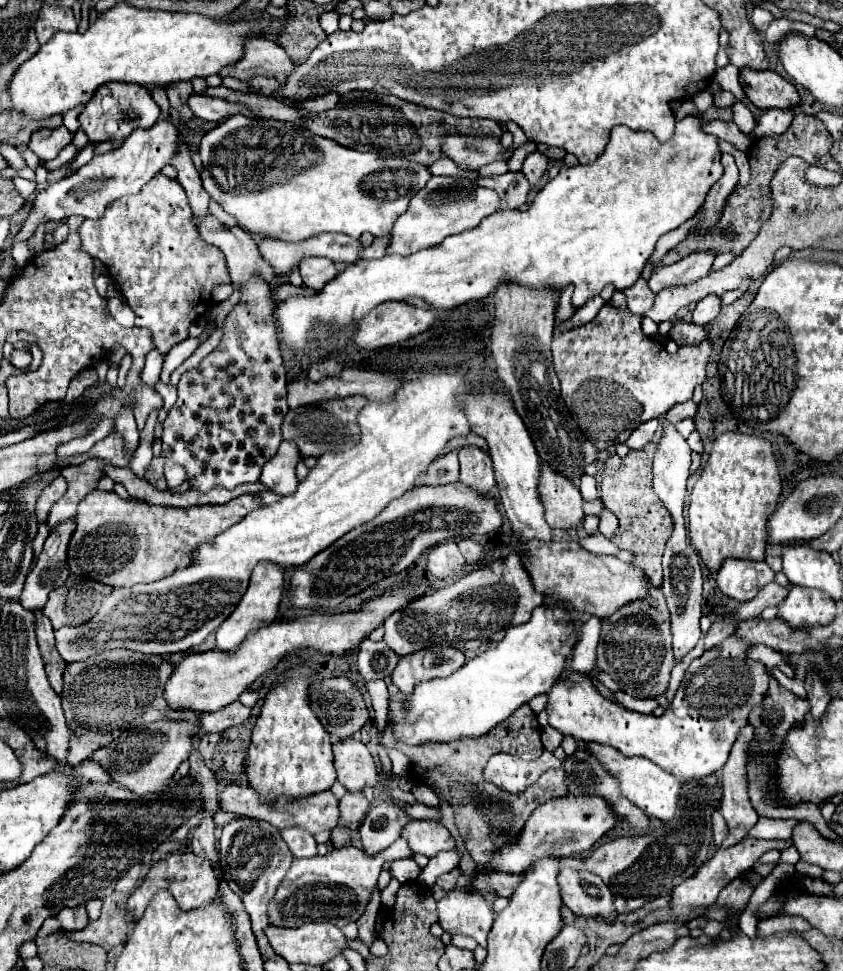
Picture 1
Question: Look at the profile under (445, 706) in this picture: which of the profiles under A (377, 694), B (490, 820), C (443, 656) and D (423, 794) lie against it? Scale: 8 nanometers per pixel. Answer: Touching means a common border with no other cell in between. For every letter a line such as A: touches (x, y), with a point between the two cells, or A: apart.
A: touches (388, 714)
B: touches (427, 742)
C: touches (436, 677)
D: apart

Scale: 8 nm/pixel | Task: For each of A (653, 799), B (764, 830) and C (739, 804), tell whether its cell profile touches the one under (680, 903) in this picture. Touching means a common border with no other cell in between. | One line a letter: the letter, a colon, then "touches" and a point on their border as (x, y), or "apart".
A: apart
B: touches (769, 839)
C: touches (732, 845)

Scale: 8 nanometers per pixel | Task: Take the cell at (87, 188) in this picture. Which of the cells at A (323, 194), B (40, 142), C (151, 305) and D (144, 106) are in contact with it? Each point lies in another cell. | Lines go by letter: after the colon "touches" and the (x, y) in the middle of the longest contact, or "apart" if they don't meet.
A: touches (199, 144)
B: apart
C: touches (122, 197)
D: touches (141, 128)

